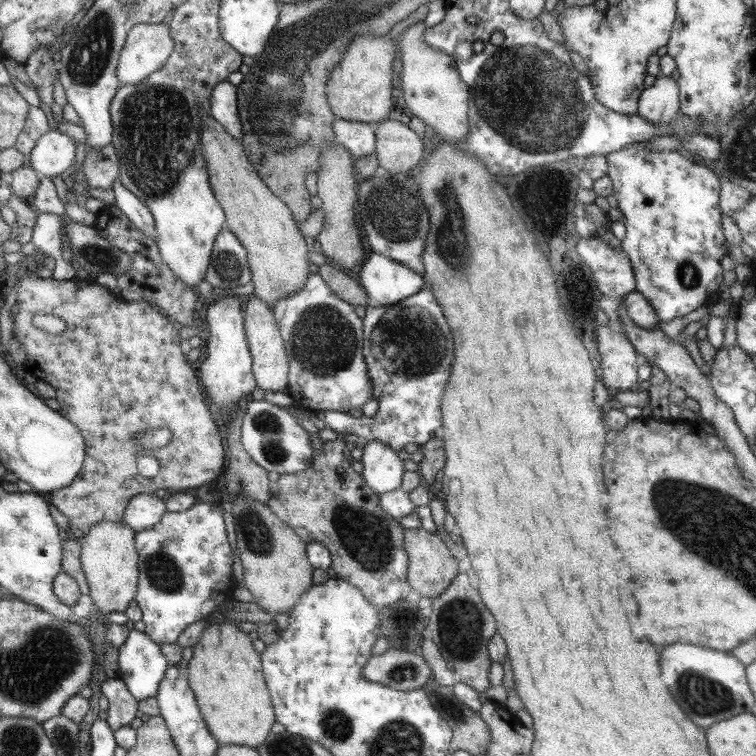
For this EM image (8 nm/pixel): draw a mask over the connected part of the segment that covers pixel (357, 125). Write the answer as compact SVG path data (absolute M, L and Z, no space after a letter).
M334 120L338 143L344 145L354 160L375 152L376 135L368 123Z

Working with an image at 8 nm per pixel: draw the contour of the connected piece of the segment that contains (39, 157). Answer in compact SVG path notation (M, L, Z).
M48 131L36 140L32 148L30 166L40 175L52 180L60 176L74 164L76 158L76 144L74 139L66 133Z

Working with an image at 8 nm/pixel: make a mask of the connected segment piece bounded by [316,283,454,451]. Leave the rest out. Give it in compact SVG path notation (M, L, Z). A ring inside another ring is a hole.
M425 284L425 288L418 292L417 295L410 296L409 299L402 300L396 304L390 304L388 306L368 304L366 315L363 318L365 320L365 357L366 364L369 367L370 380L373 382L374 398L378 400L378 410L372 418L363 418L358 414L350 414L340 411L317 411L318 418L325 422L325 426L336 431L338 434L356 434L364 440L382 440L384 444L390 444L392 448L400 451L409 445L423 445L426 444L432 437L439 433L442 428L442 395L446 392L446 383L448 383L448 377L450 377L450 366L454 362L454 334L448 326L448 322L445 318L444 309L438 304L437 297L434 296L430 284Z

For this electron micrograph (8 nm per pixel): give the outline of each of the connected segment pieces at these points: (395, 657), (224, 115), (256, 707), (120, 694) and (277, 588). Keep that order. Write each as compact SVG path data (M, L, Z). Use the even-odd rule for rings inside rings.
M390 648L382 654L372 655L362 676L370 682L380 682L398 690L418 690L433 675L430 664L418 652L406 652L402 648Z
M227 80L218 83L213 90L209 112L234 139L242 142L244 132L236 106L236 86Z
M235 622L208 624L193 648L193 657L184 666L202 716L218 745L258 748L272 734L271 728L277 718L262 652L254 648L254 639Z
M107 678L101 685L101 691L109 701L107 719L105 720L113 731L130 725L136 718L139 700L130 693L124 681L120 678Z
M237 497L232 499L232 503L231 513L242 561L244 587L252 593L253 602L260 609L271 615L288 614L314 584L312 572L315 568L306 558L306 543L268 504L249 497Z

